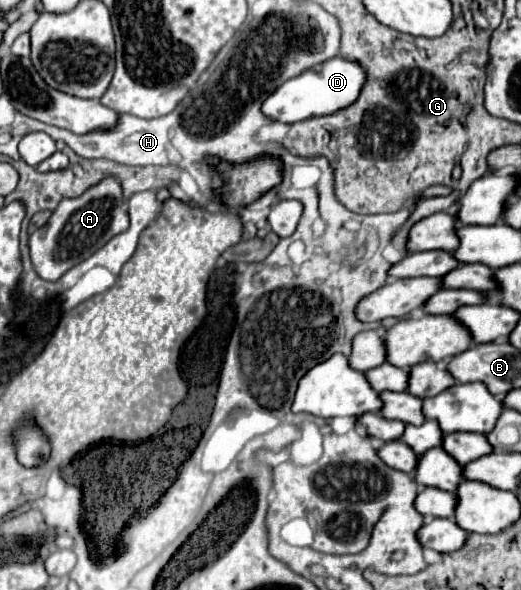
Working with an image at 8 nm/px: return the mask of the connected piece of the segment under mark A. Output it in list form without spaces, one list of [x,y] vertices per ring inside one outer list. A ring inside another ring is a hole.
[[[111,175],[103,177],[83,195],[73,199],[61,199],[47,225],[37,229],[29,237],[33,267],[43,279],[57,281],[63,273],[67,273],[67,269],[71,269],[71,265],[85,261],[87,257],[91,257],[91,253],[95,253],[95,249],[99,249],[99,245],[105,245],[111,237],[127,231],[127,225],[129,213],[125,209],[121,181]]]

